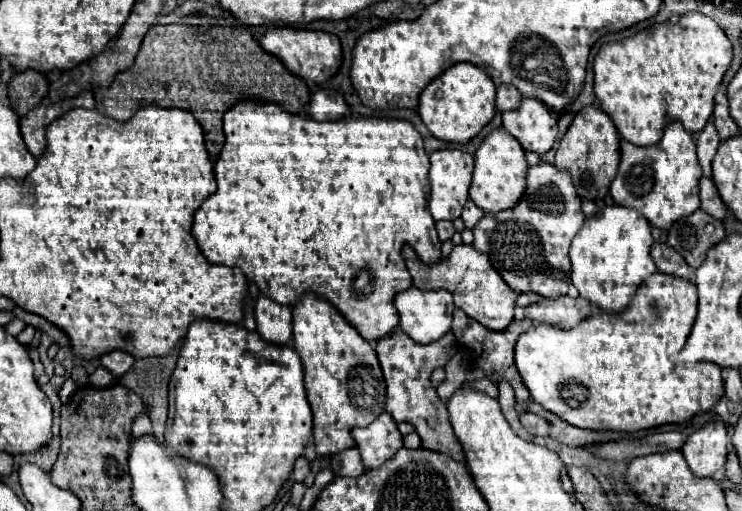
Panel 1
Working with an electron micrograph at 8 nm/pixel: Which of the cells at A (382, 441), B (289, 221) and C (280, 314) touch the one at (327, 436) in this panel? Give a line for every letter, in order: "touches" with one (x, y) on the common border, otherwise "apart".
A: touches (362, 426)
B: touches (337, 310)
C: touches (291, 325)

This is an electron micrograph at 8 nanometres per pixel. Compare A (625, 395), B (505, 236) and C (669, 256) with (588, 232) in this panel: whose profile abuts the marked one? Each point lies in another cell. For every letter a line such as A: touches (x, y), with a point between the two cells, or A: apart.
A: touches (630, 298)
B: touches (569, 249)
C: touches (652, 258)

